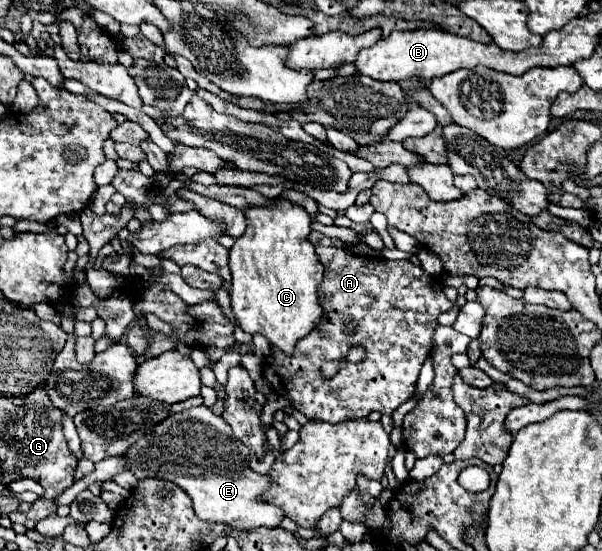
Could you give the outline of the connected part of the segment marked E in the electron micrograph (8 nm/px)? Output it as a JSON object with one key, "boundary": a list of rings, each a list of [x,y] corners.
{"boundary":[[[197,406],[171,414],[155,424],[123,458],[127,460],[127,470],[133,472],[137,480],[161,478],[185,490],[199,520],[221,522],[239,530],[279,526],[285,514],[281,514],[277,506],[267,506],[267,502],[257,500],[269,488],[269,476],[255,474],[249,468],[247,452],[249,448],[233,436],[221,416],[215,416],[207,406]]]}

